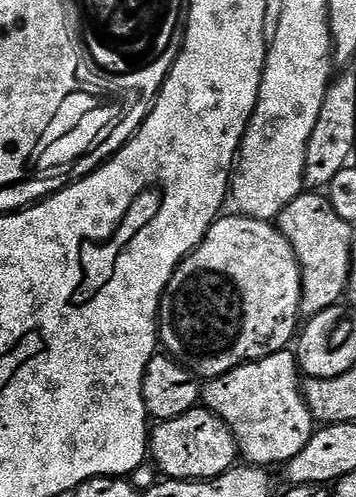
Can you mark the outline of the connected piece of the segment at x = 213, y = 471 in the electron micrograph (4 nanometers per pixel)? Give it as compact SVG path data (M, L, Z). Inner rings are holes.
M197 407L178 419L159 422L150 433L150 457L165 478L174 481L213 481L238 461L236 440L230 427L206 408Z

